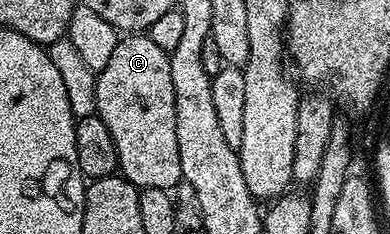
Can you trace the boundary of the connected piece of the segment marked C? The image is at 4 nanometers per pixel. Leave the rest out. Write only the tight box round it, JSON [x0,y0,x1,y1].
[96,33,183,191]

